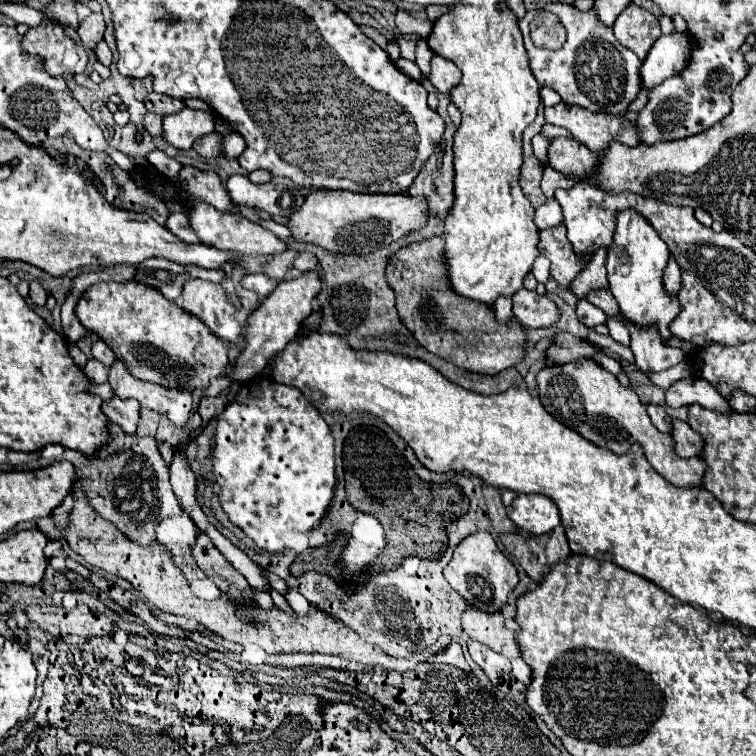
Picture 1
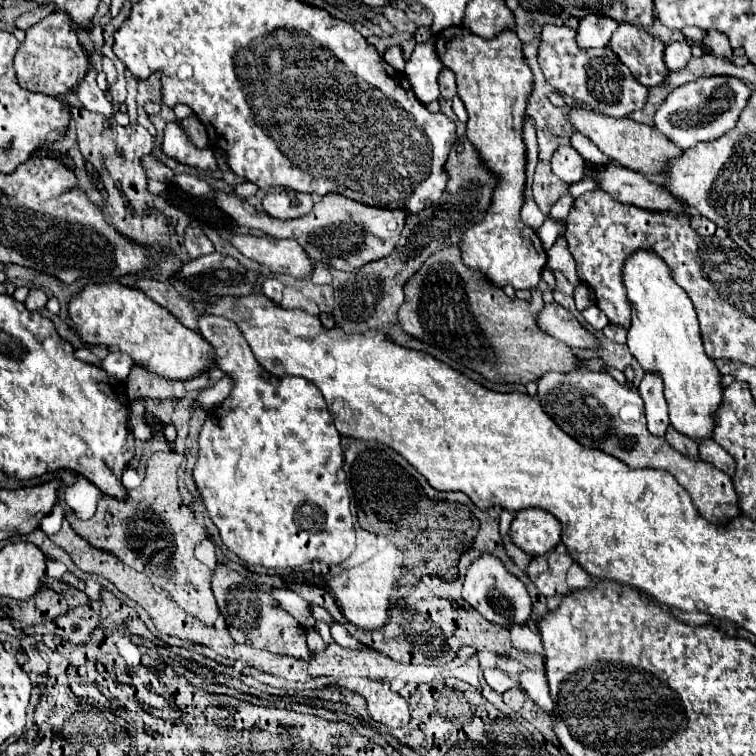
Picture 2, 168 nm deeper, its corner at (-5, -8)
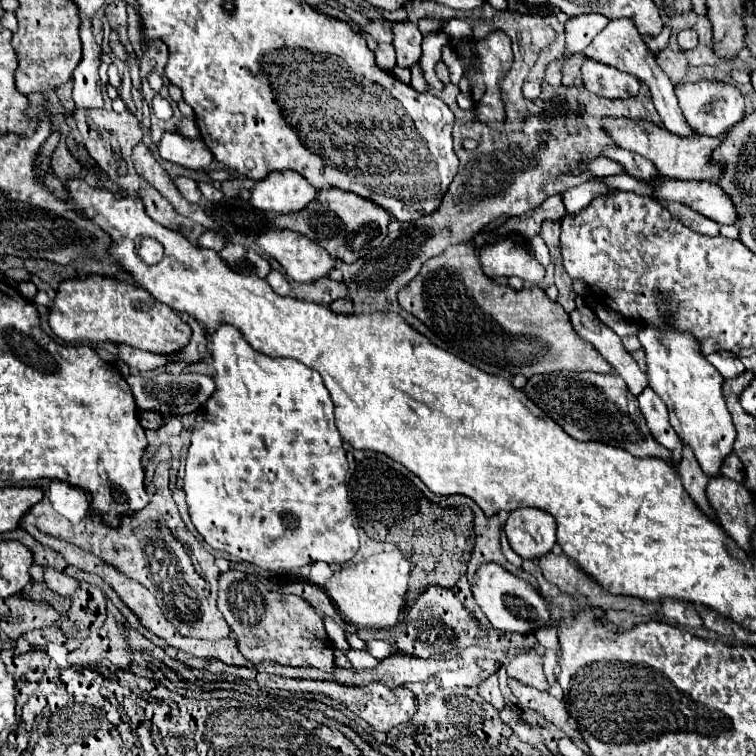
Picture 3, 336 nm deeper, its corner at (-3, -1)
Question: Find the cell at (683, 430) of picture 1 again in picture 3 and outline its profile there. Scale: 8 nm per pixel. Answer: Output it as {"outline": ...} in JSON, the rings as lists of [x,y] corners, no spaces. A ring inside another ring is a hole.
{"outline":[[[730,453],[724,461],[722,461],[722,475],[724,477],[730,477],[732,481],[738,481],[738,483],[742,483],[742,477],[744,477],[744,473],[740,471],[742,469],[742,463],[740,463],[740,459],[734,455],[734,453]]]}

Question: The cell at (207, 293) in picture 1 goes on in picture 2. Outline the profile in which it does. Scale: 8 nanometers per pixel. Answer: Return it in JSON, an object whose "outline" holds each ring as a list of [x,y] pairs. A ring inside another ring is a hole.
{"outline":[[[202,314],[198,322],[200,334],[214,346],[214,364],[234,382],[230,396],[202,426],[198,436],[198,458],[192,470],[202,504],[216,524],[222,542],[240,560],[264,568],[300,568],[314,560],[326,564],[348,560],[356,546],[356,532],[342,468],[344,454],[340,448],[340,434],[334,428],[324,396],[320,396],[316,384],[302,376],[278,378],[266,372],[232,320]]]}

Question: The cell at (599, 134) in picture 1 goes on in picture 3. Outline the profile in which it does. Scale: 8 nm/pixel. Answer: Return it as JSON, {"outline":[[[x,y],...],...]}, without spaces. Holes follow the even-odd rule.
{"outline":[[[606,117],[604,119],[604,129],[608,137],[620,147],[634,151],[642,155],[644,159],[652,161],[654,167],[664,175],[672,179],[716,179],[720,173],[720,167],[710,161],[712,149],[720,145],[718,137],[702,137],[702,135],[690,135],[690,137],[680,137],[670,133],[664,127],[658,127],[650,121],[632,121],[632,119],[614,119]]]}

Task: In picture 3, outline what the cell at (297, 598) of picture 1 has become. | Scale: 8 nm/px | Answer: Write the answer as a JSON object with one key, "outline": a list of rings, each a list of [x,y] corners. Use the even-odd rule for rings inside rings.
{"outline":[[[372,640],[367,642],[367,652],[377,659],[384,659],[394,653],[394,647],[384,640]]]}

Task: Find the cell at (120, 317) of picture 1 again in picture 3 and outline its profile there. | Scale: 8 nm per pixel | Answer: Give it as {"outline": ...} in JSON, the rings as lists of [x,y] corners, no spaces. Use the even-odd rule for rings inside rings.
{"outline":[[[88,275],[86,279],[62,281],[54,305],[50,307],[48,323],[52,331],[64,341],[92,341],[92,343],[126,343],[130,347],[150,351],[156,355],[174,355],[190,343],[192,329],[166,303],[154,299],[146,289],[128,285],[114,277]]]}

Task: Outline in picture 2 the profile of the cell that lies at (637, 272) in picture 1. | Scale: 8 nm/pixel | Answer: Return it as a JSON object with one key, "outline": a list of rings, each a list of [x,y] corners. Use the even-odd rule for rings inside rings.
{"outline":[[[654,252],[632,254],[624,266],[624,286],[632,304],[632,326],[628,348],[644,372],[658,374],[664,382],[664,398],[670,408],[672,426],[694,440],[712,438],[712,416],[722,402],[722,374],[706,356],[698,318],[688,294],[672,280],[668,266]]]}

